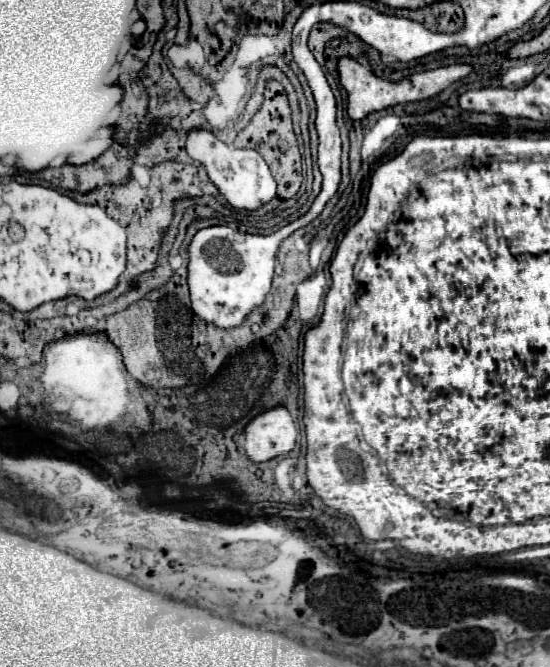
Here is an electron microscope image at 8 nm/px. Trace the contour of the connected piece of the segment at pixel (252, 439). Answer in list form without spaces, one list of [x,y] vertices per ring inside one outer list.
[[[271,407],[255,415],[245,425],[245,451],[251,461],[269,461],[295,447],[297,427],[291,413],[283,407]]]

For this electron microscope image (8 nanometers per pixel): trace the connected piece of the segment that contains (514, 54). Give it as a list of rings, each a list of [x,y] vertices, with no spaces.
[[[521,41],[515,43],[509,51],[507,51],[509,59],[517,59],[517,57],[529,57],[529,41]]]

